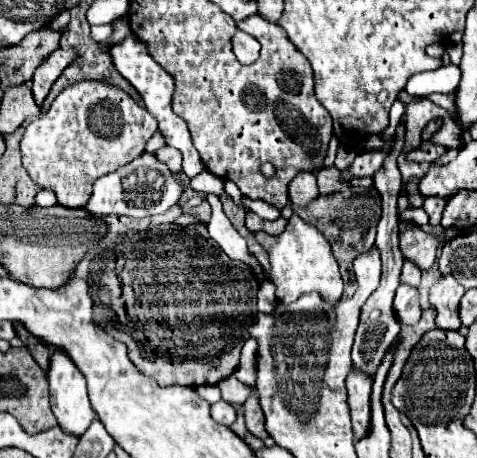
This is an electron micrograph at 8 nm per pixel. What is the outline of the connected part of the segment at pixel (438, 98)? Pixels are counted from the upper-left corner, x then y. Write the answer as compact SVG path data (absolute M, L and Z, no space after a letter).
M433 93L433 95L429 95L429 99L431 99L433 103L437 103L439 107L447 109L449 113L453 113L453 117L457 119L457 105L455 105L455 99L453 99L451 95L439 95L439 93Z

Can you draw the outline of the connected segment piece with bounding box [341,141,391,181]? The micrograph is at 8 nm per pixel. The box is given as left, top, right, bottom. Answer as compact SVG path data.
M391 141L381 151L367 151L367 153L357 155L357 159L349 165L349 169L341 171L341 179L351 181L355 177L373 177L381 169L383 159L387 157L389 149L391 149Z

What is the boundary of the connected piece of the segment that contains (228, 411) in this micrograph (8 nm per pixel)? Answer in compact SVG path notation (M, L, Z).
M221 399L221 401L217 401L217 403L211 405L211 417L213 417L217 423L221 423L221 425L231 427L231 423L235 421L235 409Z

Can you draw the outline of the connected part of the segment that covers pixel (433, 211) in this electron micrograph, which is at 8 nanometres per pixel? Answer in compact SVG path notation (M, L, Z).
M429 197L429 199L425 199L423 209L425 209L425 213L429 215L429 225L433 225L433 227L439 225L443 207L445 207L445 199L437 199L437 197Z

